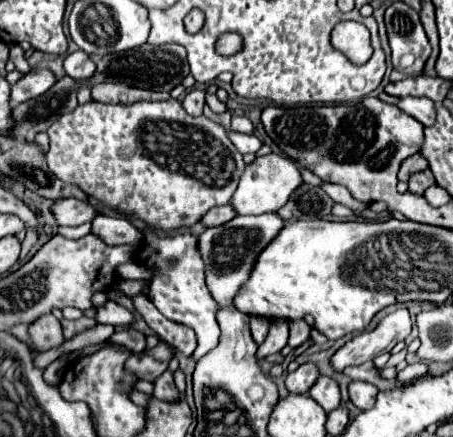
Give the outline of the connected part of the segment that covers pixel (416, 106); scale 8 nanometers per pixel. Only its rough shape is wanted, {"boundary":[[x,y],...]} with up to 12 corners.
{"boundary":[[405,96],[397,106],[425,126],[433,126],[437,110],[425,96]]}

